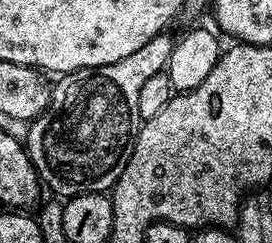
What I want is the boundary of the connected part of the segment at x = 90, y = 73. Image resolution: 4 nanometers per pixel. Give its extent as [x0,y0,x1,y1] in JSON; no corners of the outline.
[23,32,174,200]

